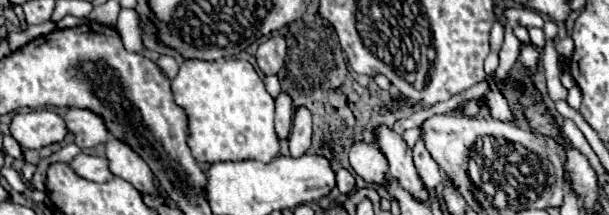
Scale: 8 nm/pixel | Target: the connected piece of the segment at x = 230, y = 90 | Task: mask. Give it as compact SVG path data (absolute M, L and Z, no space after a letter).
M184 60L176 78L172 80L172 92L176 104L188 114L188 146L200 164L236 162L236 160L260 160L270 162L278 156L280 140L274 132L274 100L266 92L266 86L254 66L248 60Z

